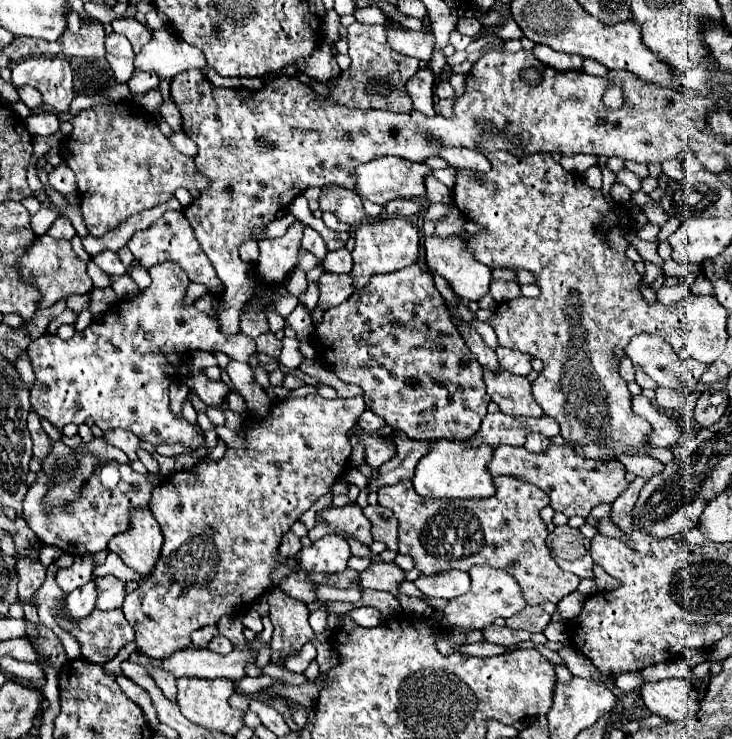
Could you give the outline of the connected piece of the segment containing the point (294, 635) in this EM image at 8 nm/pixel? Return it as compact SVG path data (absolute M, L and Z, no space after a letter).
M274 587L274 591L268 593L268 605L270 605L270 619L274 625L272 635L272 661L280 661L280 651L286 651L286 657L296 653L306 641L317 639L321 643L331 640L330 632L316 634L308 625L308 607L302 599L294 599L286 595L280 587Z

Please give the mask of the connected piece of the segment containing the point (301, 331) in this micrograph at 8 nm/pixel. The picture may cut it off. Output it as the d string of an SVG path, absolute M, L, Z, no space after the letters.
M298 303L298 307L286 317L286 325L290 325L296 331L298 339L312 337L312 331L314 331L312 315L306 311L306 305L304 303Z

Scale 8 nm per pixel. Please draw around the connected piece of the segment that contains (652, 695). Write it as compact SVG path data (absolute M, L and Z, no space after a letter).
M662 679L646 683L640 689L644 705L650 713L668 721L684 721L698 711L698 691L686 679Z

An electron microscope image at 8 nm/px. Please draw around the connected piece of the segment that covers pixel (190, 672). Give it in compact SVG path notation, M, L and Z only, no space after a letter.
M186 647L174 651L172 655L162 659L162 669L170 671L174 677L226 677L226 679L242 679L246 677L244 667L252 659L252 651L232 651L228 655L216 655L208 649Z

